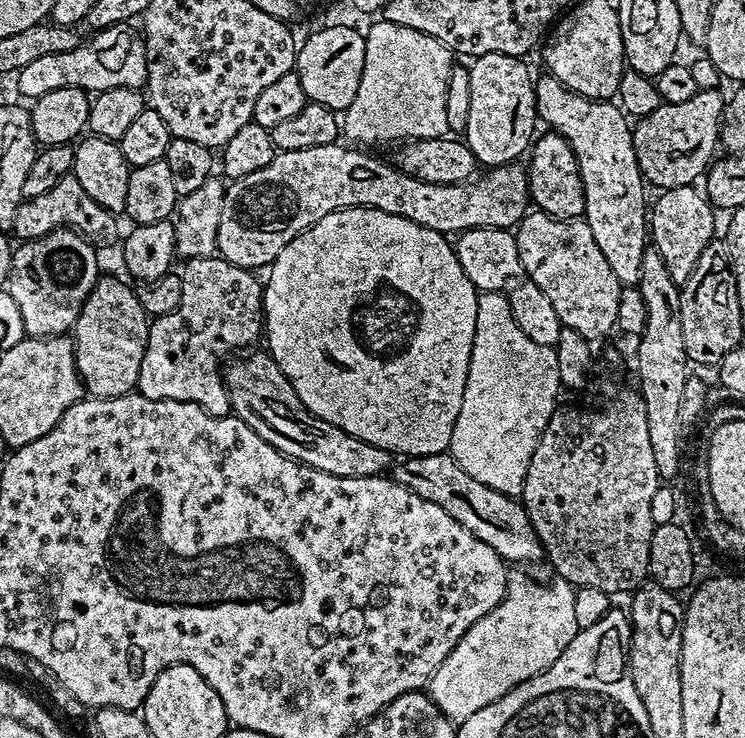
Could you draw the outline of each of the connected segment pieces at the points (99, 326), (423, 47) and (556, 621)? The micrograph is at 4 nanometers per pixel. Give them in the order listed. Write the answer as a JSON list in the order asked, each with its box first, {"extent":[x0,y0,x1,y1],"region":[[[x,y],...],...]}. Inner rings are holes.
[{"extent":[70,275,150,400],"region":[[[101,275],[70,332],[70,339],[76,346],[76,365],[80,367],[84,391],[98,400],[129,395],[136,388],[142,370],[150,317],[144,311],[137,289],[128,284],[123,284],[116,276]]]},{"extent":[342,18,454,146],"region":[[[383,18],[377,20],[377,24],[366,28],[366,62],[362,66],[362,82],[358,82],[358,94],[354,94],[354,102],[350,102],[350,106],[342,113],[343,135],[348,135],[352,139],[349,141],[356,146],[391,145],[393,142],[449,135],[446,94],[448,79],[454,67],[454,54],[445,44],[438,42],[438,38],[398,26]]]},{"extent":[430,571,580,722],"region":[[[509,571],[508,589],[502,602],[498,602],[498,606],[494,606],[490,614],[478,618],[474,626],[470,626],[470,630],[462,634],[454,650],[450,650],[450,654],[442,662],[442,666],[435,668],[432,673],[430,681],[432,701],[442,710],[442,714],[446,714],[453,722],[462,722],[470,718],[470,714],[482,710],[482,706],[490,706],[490,702],[502,698],[502,694],[506,694],[514,686],[549,668],[580,631],[578,622],[574,622],[576,588],[567,580],[559,578],[552,578],[549,584],[539,584],[524,572],[527,571]]]}]

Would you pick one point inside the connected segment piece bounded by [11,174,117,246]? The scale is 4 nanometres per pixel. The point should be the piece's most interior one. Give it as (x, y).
(67, 206)

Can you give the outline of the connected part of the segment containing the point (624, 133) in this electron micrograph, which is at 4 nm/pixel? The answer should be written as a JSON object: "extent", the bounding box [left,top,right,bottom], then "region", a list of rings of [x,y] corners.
{"extent":[535,74,650,285],"region":[[[549,74],[535,81],[536,86],[536,114],[541,121],[548,123],[547,127],[556,132],[574,150],[574,158],[582,174],[584,187],[584,215],[590,231],[594,233],[594,242],[598,242],[598,250],[606,257],[610,270],[614,270],[614,278],[620,280],[621,285],[639,285],[642,274],[642,254],[649,239],[650,232],[646,227],[646,204],[644,208],[644,188],[646,181],[640,173],[638,158],[634,154],[633,125],[629,117],[624,115],[623,108],[607,99],[594,100],[584,97],[572,89],[568,89],[558,78]]]}

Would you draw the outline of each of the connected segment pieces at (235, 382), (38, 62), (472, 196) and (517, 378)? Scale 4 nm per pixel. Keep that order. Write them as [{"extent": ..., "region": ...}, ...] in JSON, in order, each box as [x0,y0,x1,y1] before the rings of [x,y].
[{"extent":[224,350,394,478],"region":[[[261,350],[261,352],[252,352],[252,353],[251,352],[252,351],[249,351],[247,354],[244,354],[244,355],[249,354],[249,356],[244,356],[244,357],[241,358],[241,360],[234,361],[232,365],[230,365],[231,363],[229,363],[227,365],[226,371],[224,372],[224,385],[228,387],[228,397],[230,398],[230,402],[232,403],[232,412],[242,422],[246,422],[246,426],[250,426],[250,430],[254,430],[254,434],[258,434],[259,436],[261,436],[261,438],[263,438],[263,440],[265,440],[266,442],[270,442],[270,446],[274,446],[275,448],[278,449],[279,452],[281,452],[282,454],[286,454],[290,459],[299,460],[300,463],[305,464],[306,466],[310,466],[314,470],[322,470],[326,474],[338,474],[342,478],[366,478],[367,476],[382,476],[382,475],[385,475],[385,473],[387,473],[389,471],[389,469],[391,469],[391,467],[394,463],[393,453],[387,452],[386,450],[382,450],[381,448],[379,448],[378,446],[374,446],[370,442],[362,442],[358,438],[354,438],[354,434],[346,434],[338,426],[334,426],[333,424],[331,424],[330,422],[326,422],[322,418],[318,418],[317,416],[313,416],[312,411],[309,408],[307,408],[306,405],[302,402],[302,398],[298,398],[298,394],[294,390],[294,386],[290,386],[290,378],[286,378],[286,374],[282,374],[282,370],[278,366],[278,362],[276,361],[276,359],[273,356],[271,356],[271,354],[269,354],[267,351],[264,351],[264,350]]]},{"extent":[15,24,148,101],"region":[[[115,24],[103,28],[100,32],[92,32],[86,42],[80,43],[74,50],[66,50],[66,54],[45,54],[37,58],[22,70],[15,73],[16,88],[22,95],[34,101],[42,94],[50,94],[50,90],[63,88],[81,88],[89,94],[114,90],[115,88],[143,89],[148,83],[148,63],[146,62],[146,46],[143,35],[132,26]]]},{"extent":[216,144,529,269],"region":[[[342,144],[277,151],[270,166],[231,181],[224,190],[216,252],[239,268],[267,269],[298,234],[326,218],[326,214],[347,208],[382,210],[445,234],[476,227],[512,230],[529,211],[528,169],[523,163],[497,164],[463,184],[435,184],[410,178],[387,159],[371,156],[371,151],[356,146],[343,148]]]},{"extent":[450,306,562,497],"region":[[[481,306],[478,310],[462,410],[454,422],[450,455],[458,462],[458,466],[462,466],[462,470],[466,470],[466,474],[478,478],[478,482],[486,482],[486,486],[507,496],[519,497],[524,490],[530,458],[538,446],[546,422],[558,407],[556,395],[559,392],[562,392],[562,385],[556,349],[538,346],[538,342],[530,342],[530,338],[526,338],[526,334],[518,330],[518,322],[514,322],[512,311],[507,306]]]}]

